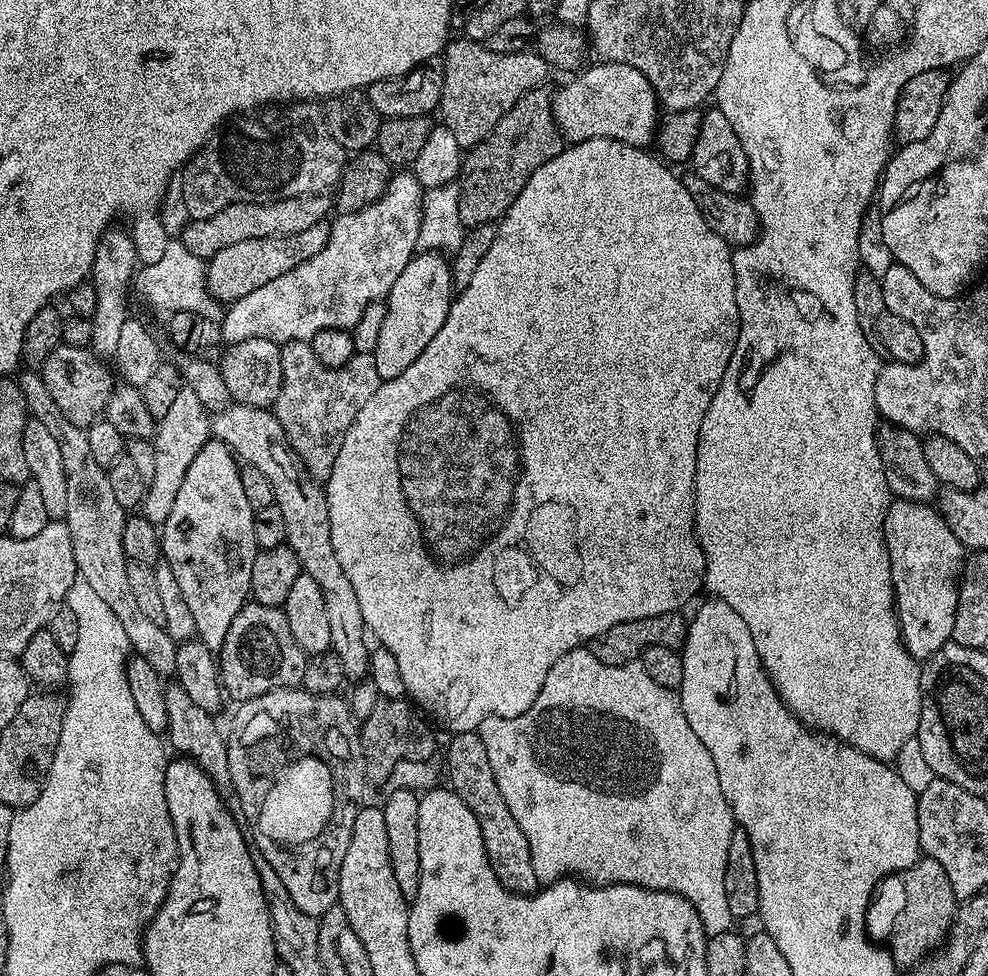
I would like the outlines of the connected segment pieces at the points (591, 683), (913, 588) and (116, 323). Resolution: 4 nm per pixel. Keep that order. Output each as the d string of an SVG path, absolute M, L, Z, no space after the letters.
M587 647L570 650L562 654L558 662L554 662L550 674L546 674L546 682L538 698L533 700L530 708L525 708L523 716L485 716L478 725L478 735L486 745L486 755L490 758L494 779L498 781L498 790L502 790L502 798L506 798L506 806L510 806L514 822L522 826L522 834L526 834L526 842L530 842L534 870L541 882L576 877L593 886L633 884L655 892L677 892L692 903L708 936L722 934L733 927L734 918L730 914L730 905L726 903L724 881L726 850L730 850L730 838L738 826L732 816L732 807L726 802L726 794L722 794L722 786L718 786L718 770L714 770L714 758L710 758L710 750L702 746L698 734L690 730L686 714L682 714L679 695L673 689L663 688L658 686L658 682L653 682L641 664L633 662L622 666L606 666L598 662L598 658L594 658Z
M893 499L889 503L884 523L884 541L890 554L892 599L896 602L900 639L904 641L904 649L918 662L923 662L952 640L966 549L962 542L958 542L958 538L954 538L954 530L946 526L939 511L931 503L919 504L913 500Z
M109 230L105 232L101 236L100 241L96 243L96 253L92 259L92 270L90 273L90 282L94 286L94 294L98 298L98 306L94 306L94 314L90 317L92 322L92 342L90 347L101 358L112 358L114 356L118 338L121 336L122 326L130 319L130 312L128 312L127 308L128 288L130 292L130 281L133 279L137 268L138 253L131 235L127 231L115 232L115 230Z

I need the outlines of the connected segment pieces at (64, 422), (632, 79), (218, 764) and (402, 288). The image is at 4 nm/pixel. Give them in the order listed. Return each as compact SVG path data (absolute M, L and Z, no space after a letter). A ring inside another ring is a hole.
M21 371L18 383L26 398L29 417L42 422L62 450L67 485L67 507L63 521L70 530L78 575L86 578L86 582L90 582L90 586L98 593L98 598L102 598L102 602L106 602L106 606L114 610L118 622L122 622L122 630L126 630L131 651L146 658L146 662L150 662L154 670L162 674L175 673L177 641L172 640L161 625L150 622L150 618L142 614L142 609L134 598L128 573L130 561L122 548L122 526L126 519L126 509L118 506L106 469L98 466L98 461L94 459L87 431L66 419L66 414L62 414L62 410L54 403L50 390L46 390L46 382L42 382L39 371Z
M596 62L593 65L593 68L585 67L577 71L565 88L555 89L552 113L560 135L568 142L610 138L647 149L655 141L658 127L655 88L641 72L634 70L634 66L607 62Z
M178 682L169 683L165 687L164 694L166 696L166 718L168 719L167 743L171 747L173 744L180 751L177 753L193 760L211 778L221 797L231 797L234 789L232 787L232 779L230 778L228 742L222 728L219 728L212 721L215 719L213 719L209 712L200 709L192 701L190 694L186 694L186 690L182 690L182 686Z
M421 251L398 274L398 282L390 290L384 304L386 318L382 318L382 330L378 333L378 346L374 353L381 381L398 378L434 342L434 334L442 330L446 314L454 299L452 265L439 252Z

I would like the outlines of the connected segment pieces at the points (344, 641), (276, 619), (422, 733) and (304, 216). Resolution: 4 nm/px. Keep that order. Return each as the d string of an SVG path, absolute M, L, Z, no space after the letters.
M232 402L228 407L211 413L210 432L215 439L231 448L243 463L258 466L258 470L266 474L270 486L274 486L275 504L286 518L286 543L294 550L294 554L298 554L302 571L310 574L310 578L314 578L314 582L318 582L318 587L322 589L322 598L326 602L326 615L330 622L331 655L336 656L341 663L345 681L359 682L365 679L368 674L370 644L364 641L366 629L362 610L358 606L358 594L354 594L354 586L350 583L350 578L346 578L346 570L342 570L342 565L338 563L338 554L334 554L334 542L330 542L330 510L325 489L312 479L306 466L290 446L286 438L286 430L282 430L282 422L278 422L275 411Z
M246 602L230 622L226 638L218 653L220 683L227 695L236 702L253 700L279 688L295 688L301 683L306 654L290 634L283 608Z
M381 698L374 706L374 711L370 713L370 718L366 718L359 725L360 741L364 751L365 781L369 785L384 783L387 785L391 781L398 762L403 760L432 760L436 752L436 736L432 733L431 727L433 728L433 725L407 699L385 700Z
M331 195L299 196L298 198L286 198L275 200L269 204L231 204L226 210L218 210L214 218L205 220L193 220L185 223L182 243L190 254L200 256L204 261L211 260L218 250L226 250L226 246L234 246L234 242L242 242L246 238L274 238L275 236L289 236L290 234L302 234L302 230L310 230L310 226L321 223L324 215L334 208L334 200Z

